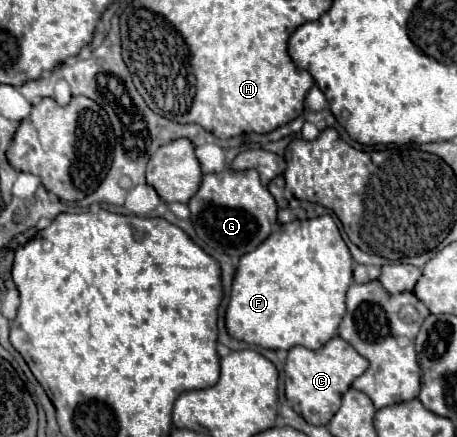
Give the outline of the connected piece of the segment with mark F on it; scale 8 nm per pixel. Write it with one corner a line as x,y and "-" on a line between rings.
326,214
312,220
294,220
282,224
254,252
248,252
240,258
226,310
228,334
236,340
270,350
290,350
292,346
318,350
338,332
338,324
346,312
346,290
350,288
350,282
352,254
344,244
332,216

